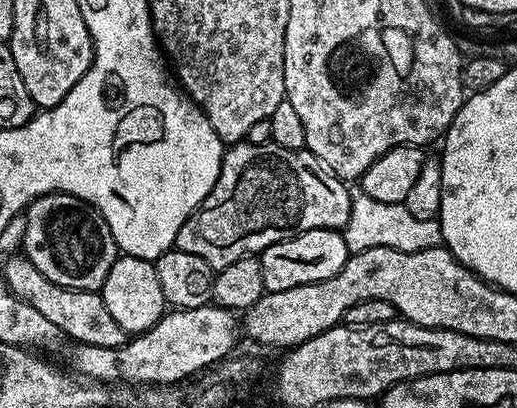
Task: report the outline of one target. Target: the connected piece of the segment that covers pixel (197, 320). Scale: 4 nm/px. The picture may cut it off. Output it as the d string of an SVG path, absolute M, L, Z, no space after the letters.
M208 304L188 310L172 309L164 313L163 319L154 328L146 334L132 337L124 345L113 348L80 345L76 349L79 351L72 356L70 365L82 377L95 378L108 384L136 388L169 386L182 383L182 378L195 373L198 375L224 361L234 351L231 349L239 334L241 338L240 319L223 306Z

